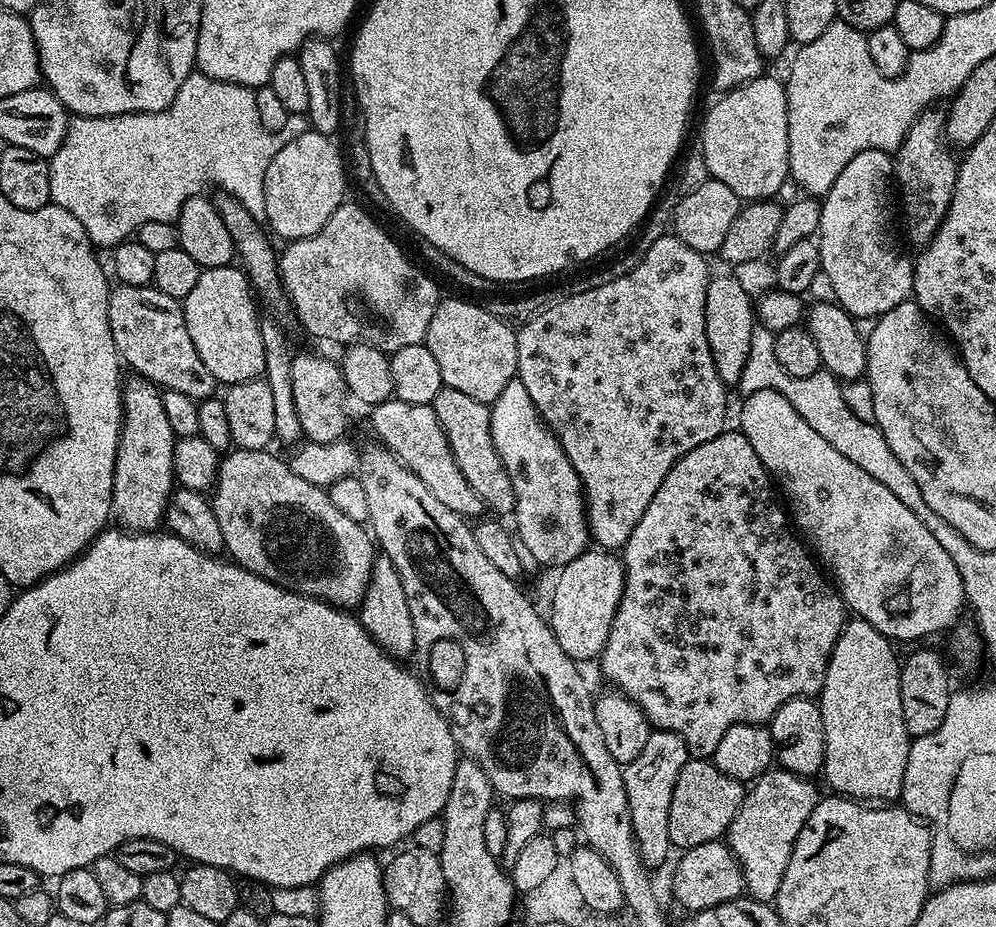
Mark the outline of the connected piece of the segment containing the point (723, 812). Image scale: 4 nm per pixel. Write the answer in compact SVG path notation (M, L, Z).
M690 758L674 782L674 798L670 798L670 842L672 848L687 850L702 842L721 839L734 822L742 806L746 788L741 781L718 770L708 758Z

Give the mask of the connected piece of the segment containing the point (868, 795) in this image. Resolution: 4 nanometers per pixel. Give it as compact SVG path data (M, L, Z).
M852 618L845 623L843 630L838 634L838 642L834 642L834 650L830 654L830 662L826 666L826 678L818 697L820 713L822 714L822 726L824 727L824 766L822 776L828 779L828 784L833 793L849 797L861 802L896 802L900 800L902 782L906 774L906 758L908 757L908 745L910 737L906 730L906 722L902 718L902 694L900 693L900 666L901 661L896 660L896 652L893 641L883 636L870 622L859 618Z

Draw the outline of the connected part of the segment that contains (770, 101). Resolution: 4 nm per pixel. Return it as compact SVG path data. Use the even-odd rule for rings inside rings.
M762 74L757 80L751 80L741 86L741 88L734 88L731 92L723 93L719 98L720 101L713 106L708 112L708 117L704 120L704 129L700 132L700 144L698 144L698 151L704 155L704 161L708 167L708 174L711 179L722 182L726 186L730 186L730 190L734 190L734 194L739 196L741 201L767 201L769 198L775 197L775 192L783 186L784 180L789 179L790 173L788 171L788 111L786 110L786 90L781 81L776 81L774 77L769 74Z

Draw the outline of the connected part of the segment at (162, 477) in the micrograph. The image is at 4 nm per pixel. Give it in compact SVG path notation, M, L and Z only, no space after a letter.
M133 375L132 381L123 385L124 425L120 431L120 445L114 462L114 490L112 491L112 516L121 529L129 532L154 532L163 525L164 517L169 511L168 499L174 489L174 446L177 437L170 428L162 406L161 389L142 376Z

